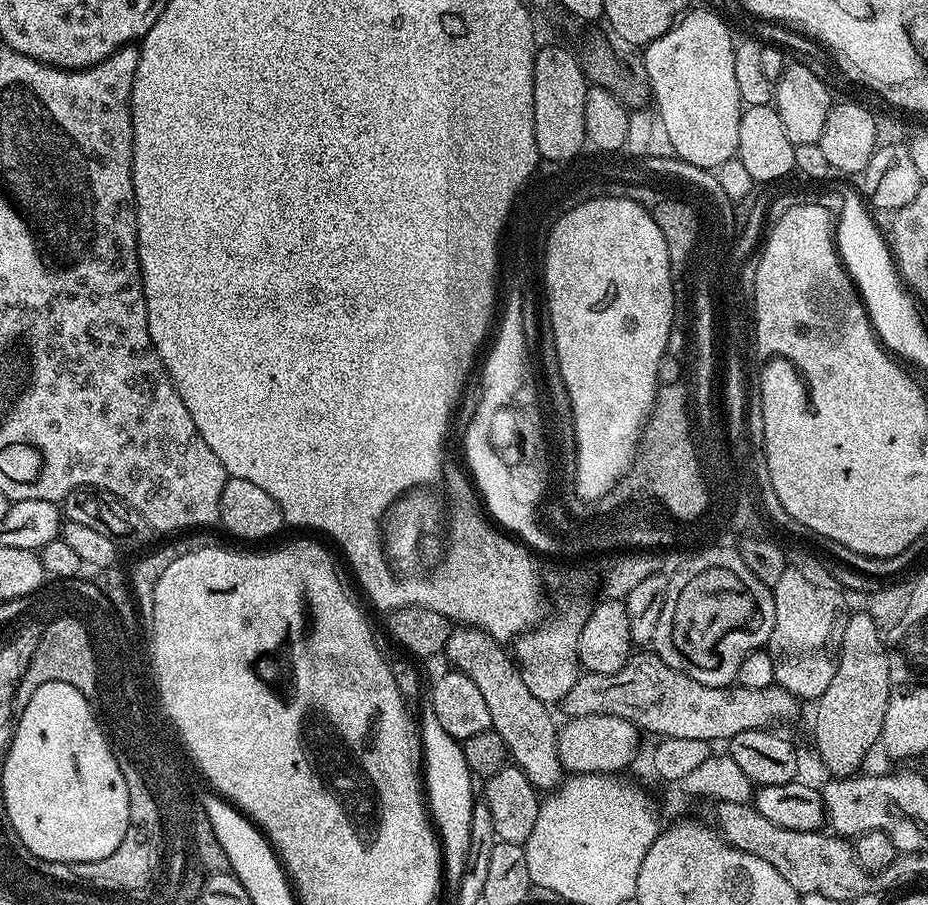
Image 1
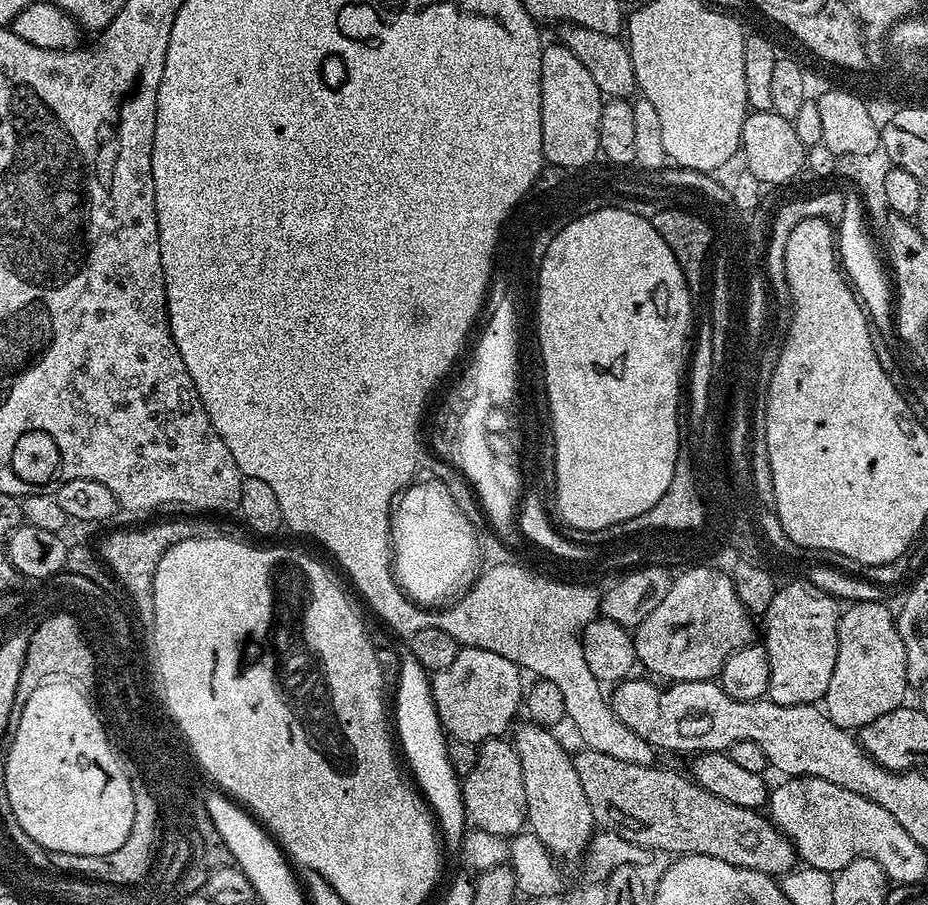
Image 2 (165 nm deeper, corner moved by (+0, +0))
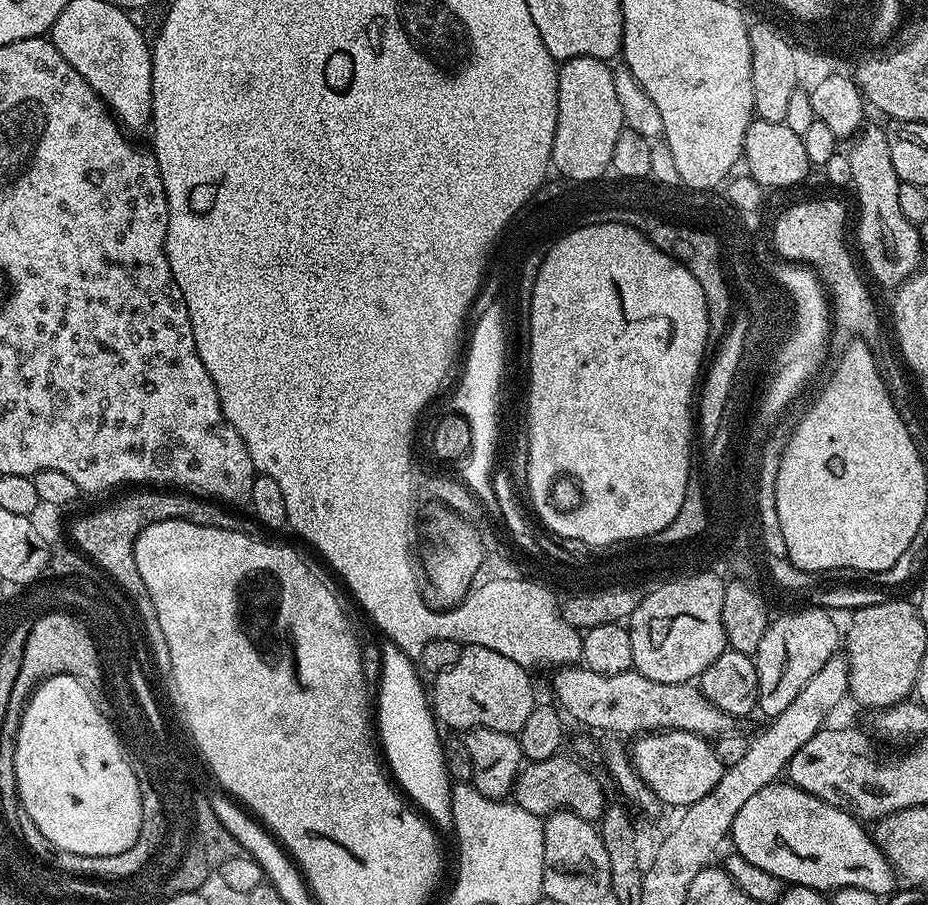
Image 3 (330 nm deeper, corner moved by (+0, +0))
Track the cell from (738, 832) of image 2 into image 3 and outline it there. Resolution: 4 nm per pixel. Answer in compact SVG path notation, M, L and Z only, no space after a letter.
M557 754L545 760L533 760L520 769L514 789L514 803L530 814L547 818L553 812L565 811L578 814L578 818L596 822L604 814L604 788L600 780L588 769L587 763L571 755Z

